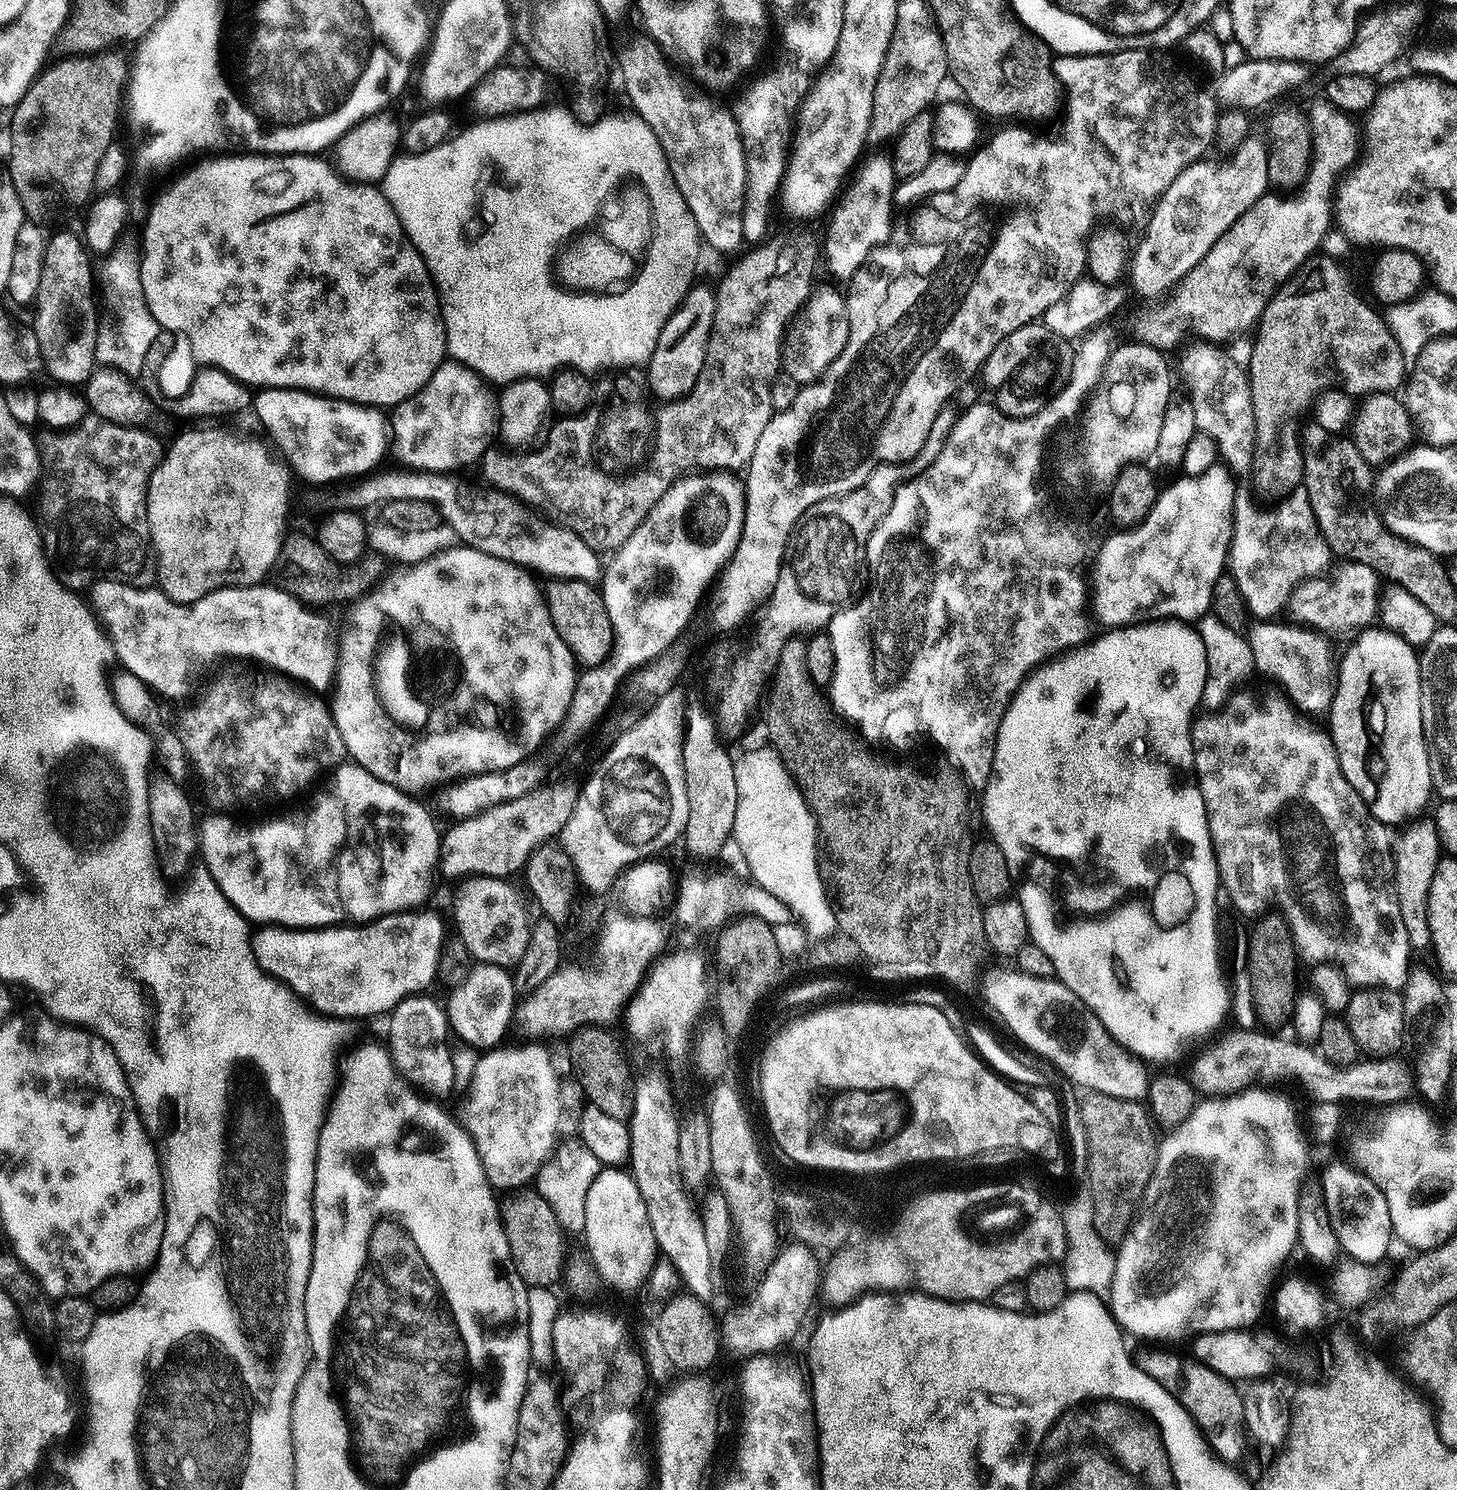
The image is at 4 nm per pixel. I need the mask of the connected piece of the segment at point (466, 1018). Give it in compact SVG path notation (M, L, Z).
M483 962L475 965L468 977L453 990L446 1000L448 1027L460 1040L472 1048L489 1050L497 1047L508 1032L508 1023L518 1008L518 995L513 984L513 973L507 967Z

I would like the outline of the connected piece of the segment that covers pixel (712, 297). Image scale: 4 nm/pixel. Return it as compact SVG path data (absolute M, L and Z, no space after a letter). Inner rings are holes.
M693 283L684 295L684 301L672 311L666 326L662 326L658 346L654 346L654 354L647 357L648 384L657 401L679 400L687 396L695 386L699 372L704 368L712 328L715 326L717 293L700 283Z

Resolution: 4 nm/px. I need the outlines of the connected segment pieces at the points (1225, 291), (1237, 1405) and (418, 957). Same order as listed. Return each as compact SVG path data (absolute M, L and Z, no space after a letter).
M1317 98L1312 105L1307 105L1306 111L1308 121L1312 124L1312 158L1308 162L1302 183L1292 190L1297 192L1292 192L1289 196L1279 196L1276 190L1269 190L1256 199L1224 231L1222 238L1218 238L1218 242L1210 246L1206 258L1202 258L1202 262L1198 262L1194 270L1190 270L1180 279L1180 283L1163 301L1165 304L1154 312L1146 313L1137 322L1135 339L1139 343L1161 350L1176 347L1179 349L1189 338L1199 338L1204 342L1225 342L1231 336L1246 331L1248 327L1249 331L1259 321L1264 308L1272 301L1272 295L1279 290L1280 285L1287 282L1295 272L1299 272L1309 256L1319 249L1316 247L1323 242L1324 235L1328 232L1328 223L1331 225L1334 220L1337 187L1361 155L1362 132L1349 113L1338 110L1323 98Z
M1144 1352L1135 1357L1136 1365L1147 1374L1148 1379L1161 1385L1188 1412L1198 1429L1199 1435L1206 1441L1207 1447L1225 1465L1235 1465L1235 1460L1244 1456L1244 1426L1245 1397L1232 1380L1216 1373L1201 1361L1193 1358L1187 1360L1170 1352Z
M381 918L371 922L361 923L356 928L336 928L337 926L325 926L311 930L299 928L285 928L283 926L264 926L253 931L250 939L252 952L256 955L256 963L271 974L277 981L283 982L301 1001L307 1002L317 1013L328 1018L341 1018L340 1016L380 1016L391 1013L398 1002L405 1000L407 996L415 996L428 990L436 971L440 968L440 955L444 952L444 924L440 920L400 920L404 918Z

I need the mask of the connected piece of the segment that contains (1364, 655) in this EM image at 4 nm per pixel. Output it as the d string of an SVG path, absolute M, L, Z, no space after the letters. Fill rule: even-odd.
M1369 626L1353 640L1356 641L1338 660L1336 693L1332 695L1332 707L1326 713L1326 728L1332 745L1336 747L1346 782L1350 782L1365 800L1374 818L1385 826L1404 826L1424 812L1422 810L1432 796L1432 788L1434 792L1434 760L1424 738L1426 710L1422 706L1420 657L1410 642L1383 626Z

